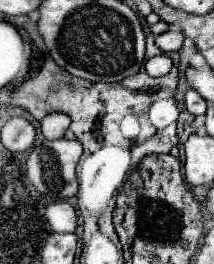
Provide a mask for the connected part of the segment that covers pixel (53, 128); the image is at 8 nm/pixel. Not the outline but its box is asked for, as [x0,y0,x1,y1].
[41,112,71,140]

